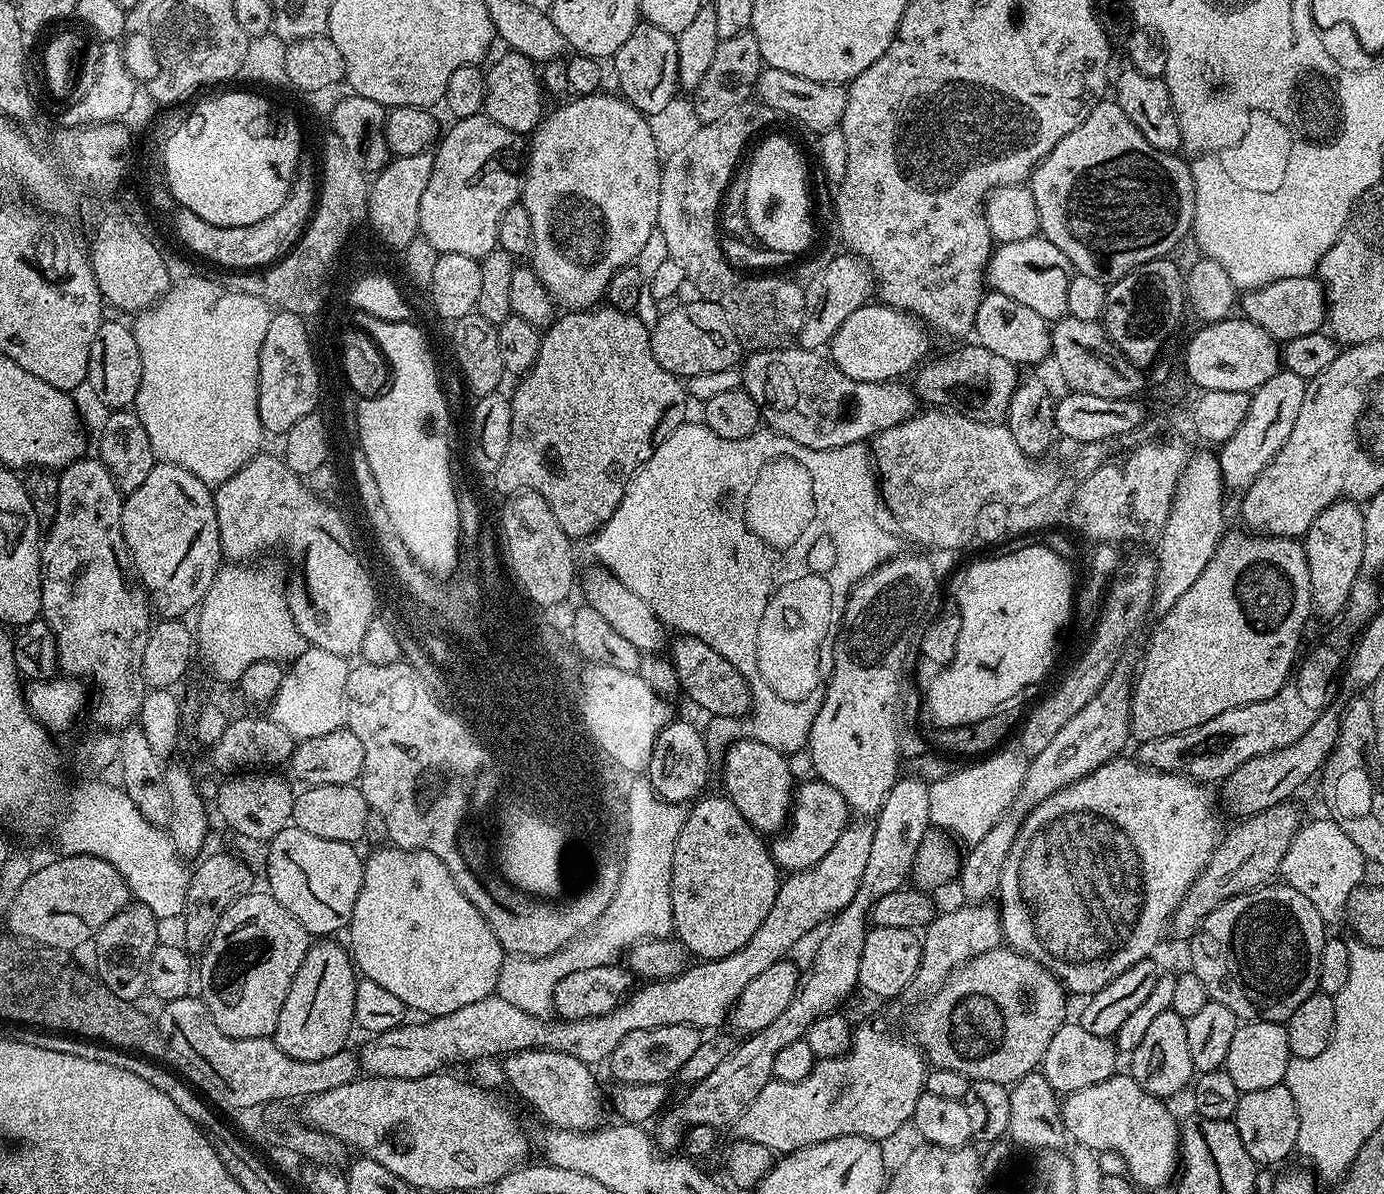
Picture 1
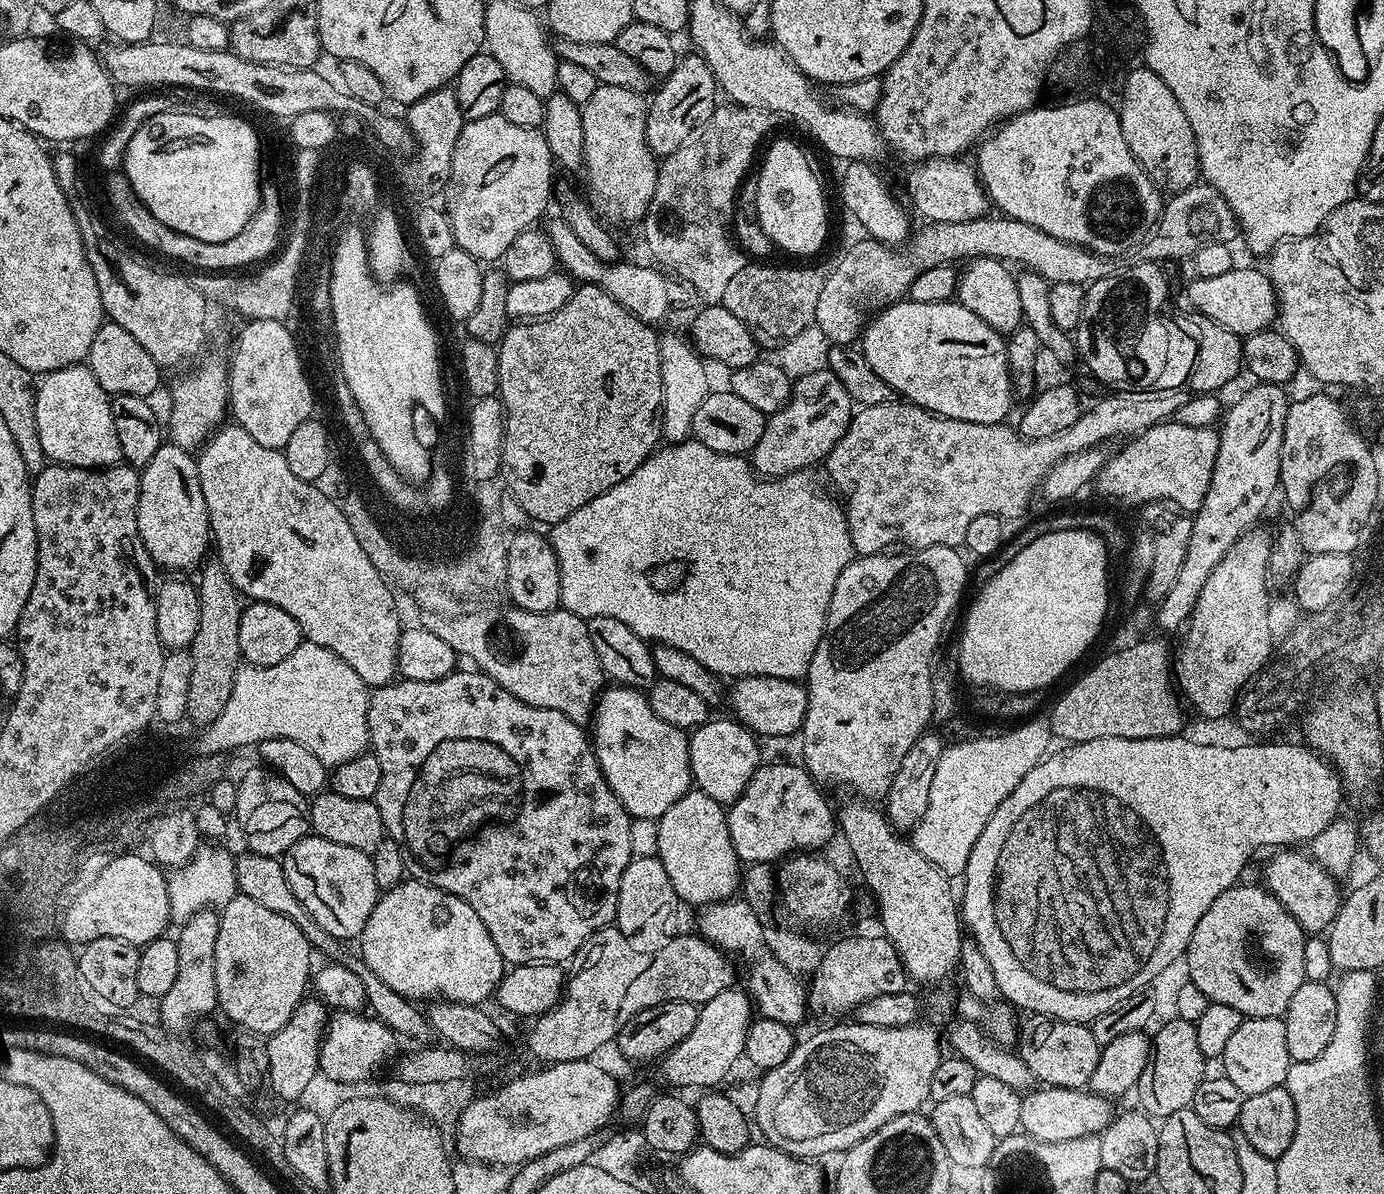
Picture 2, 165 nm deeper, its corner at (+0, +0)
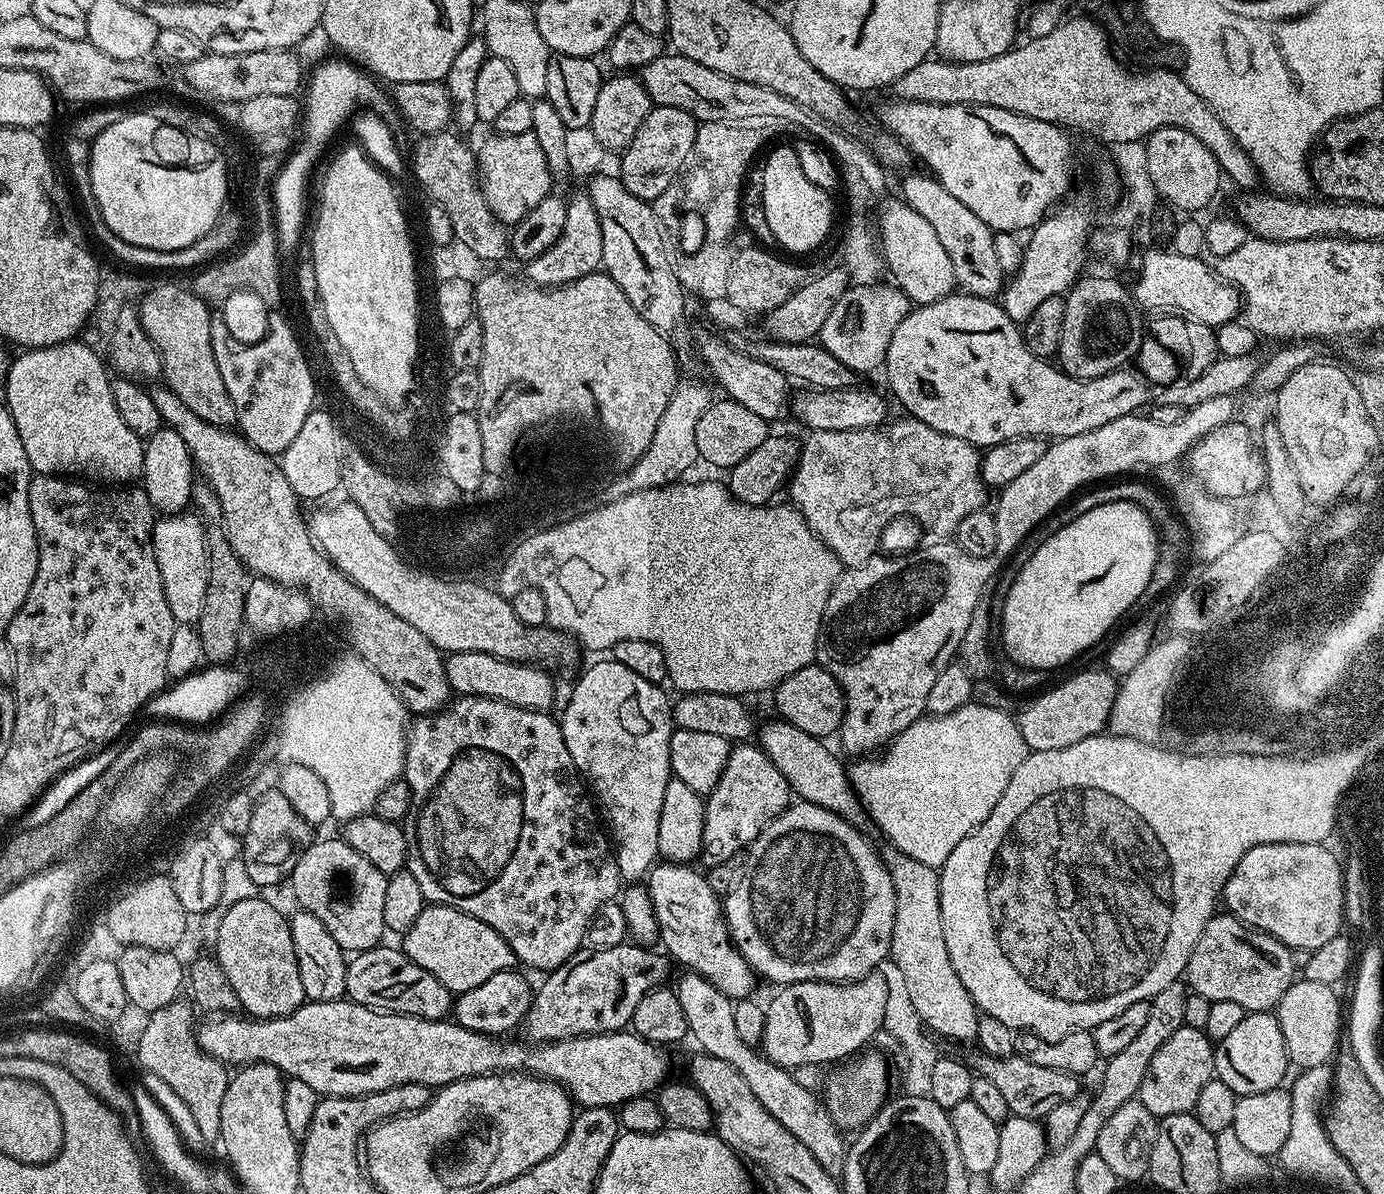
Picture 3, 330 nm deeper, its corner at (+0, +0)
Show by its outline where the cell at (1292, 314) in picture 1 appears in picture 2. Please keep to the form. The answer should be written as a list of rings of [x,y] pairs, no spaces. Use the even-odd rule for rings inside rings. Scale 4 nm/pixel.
[[[1234,266],[1226,274],[1214,274],[1214,278],[1196,278],[1188,288],[1188,300],[1195,311],[1201,312],[1206,318],[1226,326],[1241,338],[1263,332],[1268,324],[1277,319],[1278,301],[1272,279],[1267,271],[1256,268],[1240,268]]]

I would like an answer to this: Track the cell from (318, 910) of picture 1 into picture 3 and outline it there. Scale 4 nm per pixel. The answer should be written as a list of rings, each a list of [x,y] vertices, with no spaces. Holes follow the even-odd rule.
[[[343,838],[336,840],[320,840],[308,845],[304,853],[298,858],[290,877],[292,892],[296,895],[296,900],[303,911],[316,915],[337,942],[337,946],[345,953],[355,954],[365,952],[371,948],[377,947],[380,940],[386,936],[386,929],[382,922],[382,910],[384,909],[386,899],[386,882],[388,877],[374,866],[374,862],[362,858],[358,850],[351,848]]]

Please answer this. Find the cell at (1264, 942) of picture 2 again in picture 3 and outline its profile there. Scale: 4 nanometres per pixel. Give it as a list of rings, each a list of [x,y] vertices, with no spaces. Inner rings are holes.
[[[1217,914],[1202,930],[1202,938],[1190,954],[1186,984],[1195,995],[1208,1000],[1238,1002],[1245,1013],[1272,1012],[1297,975],[1298,964],[1296,968],[1292,956],[1293,949],[1278,942],[1278,938],[1243,924],[1237,916]]]

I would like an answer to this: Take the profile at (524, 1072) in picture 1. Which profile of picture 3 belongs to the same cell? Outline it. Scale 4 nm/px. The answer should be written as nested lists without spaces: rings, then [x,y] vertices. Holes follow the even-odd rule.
[[[377,946],[357,952],[347,961],[345,970],[345,992],[347,999],[367,1008],[385,1012],[396,1012],[399,1016],[417,1016],[427,1020],[442,1020],[451,1013],[454,993],[430,970],[422,970],[399,947]]]

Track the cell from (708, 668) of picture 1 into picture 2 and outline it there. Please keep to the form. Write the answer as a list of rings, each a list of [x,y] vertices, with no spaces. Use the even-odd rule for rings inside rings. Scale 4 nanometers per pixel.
[[[742,676],[731,685],[726,700],[732,703],[731,715],[757,737],[792,736],[804,727],[808,713],[808,689],[800,680],[773,676]]]

